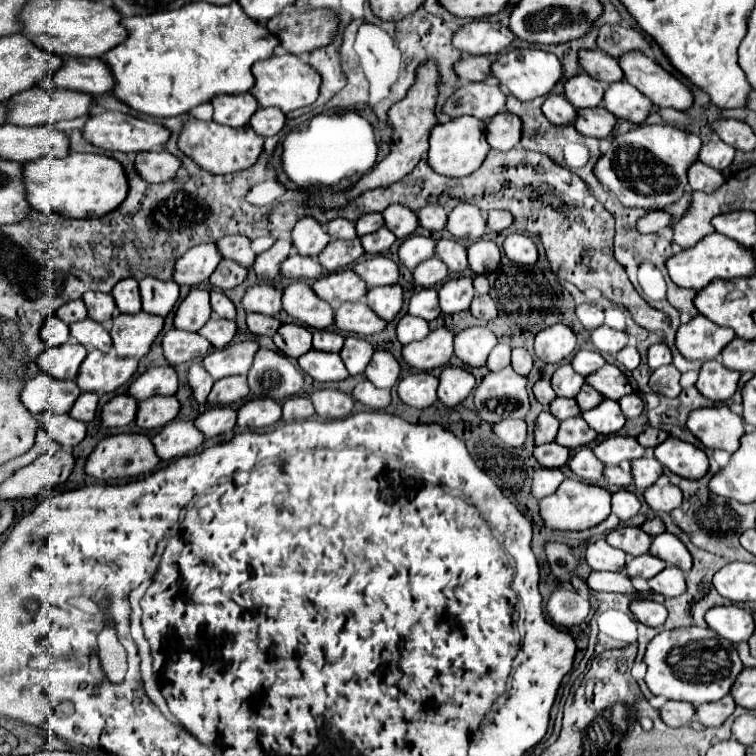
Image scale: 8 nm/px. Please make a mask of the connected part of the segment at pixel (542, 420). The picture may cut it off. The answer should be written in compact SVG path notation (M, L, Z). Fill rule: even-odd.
M543 410L537 420L535 420L535 428L533 428L533 436L535 436L535 444L547 444L553 442L559 430L559 420L555 416L551 416L547 410Z

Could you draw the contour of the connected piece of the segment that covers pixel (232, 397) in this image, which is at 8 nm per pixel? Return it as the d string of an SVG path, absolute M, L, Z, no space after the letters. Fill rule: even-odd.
M231 376L231 378L223 378L217 380L213 384L213 390L209 394L209 404L211 406L219 406L219 404L235 404L241 402L249 396L249 386L245 376Z

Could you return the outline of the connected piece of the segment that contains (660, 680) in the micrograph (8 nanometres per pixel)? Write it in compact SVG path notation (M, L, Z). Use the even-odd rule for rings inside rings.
M699 626L659 632L647 644L643 662L647 664L645 682L651 694L667 700L693 702L695 706L721 700L725 694L729 694L737 674L743 670L735 646L713 630Z

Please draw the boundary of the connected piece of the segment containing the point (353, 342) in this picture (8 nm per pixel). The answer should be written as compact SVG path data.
M349 336L349 338L345 338L345 344L343 344L339 356L341 356L347 372L351 376L355 376L355 374L365 372L369 360L373 356L373 346L365 338Z

